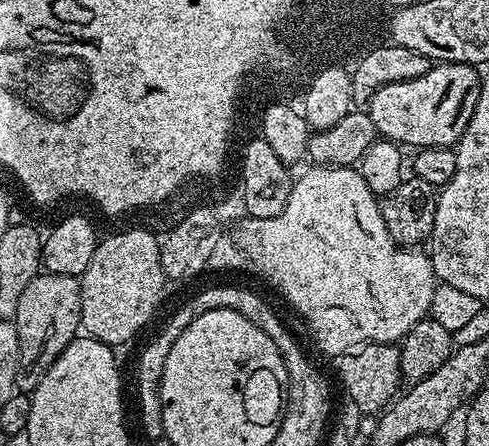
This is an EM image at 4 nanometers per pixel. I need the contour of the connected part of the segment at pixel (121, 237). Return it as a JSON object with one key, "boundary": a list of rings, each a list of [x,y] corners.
{"boundary":[[[132,228],[129,232],[116,232],[97,243],[94,258],[90,266],[79,276],[80,281],[80,326],[94,340],[101,340],[109,346],[124,344],[132,340],[148,324],[148,319],[156,312],[160,304],[160,295],[164,292],[166,277],[160,261],[160,243],[158,236],[144,228]]]}

